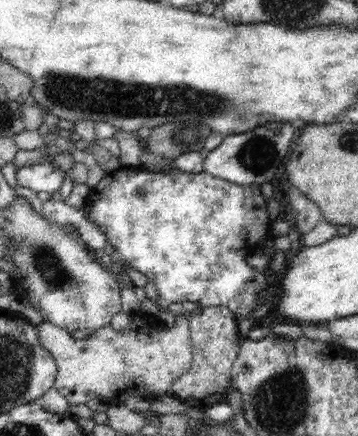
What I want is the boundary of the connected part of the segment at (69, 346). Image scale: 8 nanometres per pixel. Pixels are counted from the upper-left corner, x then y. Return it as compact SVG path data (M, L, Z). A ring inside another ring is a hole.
M186 312L176 317L171 328L161 326L156 317L133 313L123 331L115 330L109 324L94 330L88 338L76 339L69 331L45 320L38 324L37 333L41 347L54 357L56 363L54 387L70 406L85 404L91 399L119 401L121 404L126 399L125 393L136 395L133 391L150 399L171 394L173 381L187 373L192 363Z

